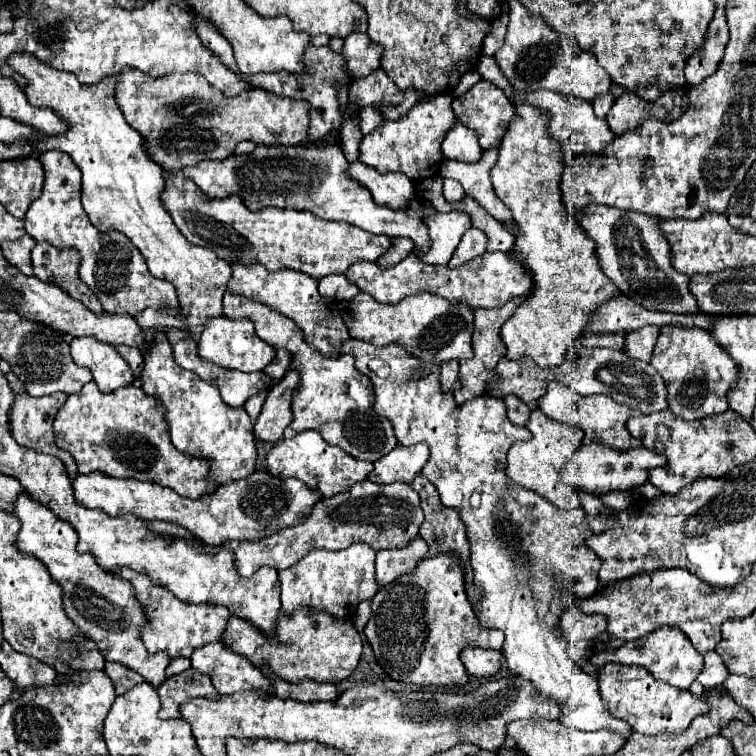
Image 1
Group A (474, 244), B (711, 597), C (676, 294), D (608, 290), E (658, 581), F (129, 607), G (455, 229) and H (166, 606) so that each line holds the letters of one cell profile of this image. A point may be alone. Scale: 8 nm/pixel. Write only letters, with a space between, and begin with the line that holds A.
A
B E
C
D
F
G
H

